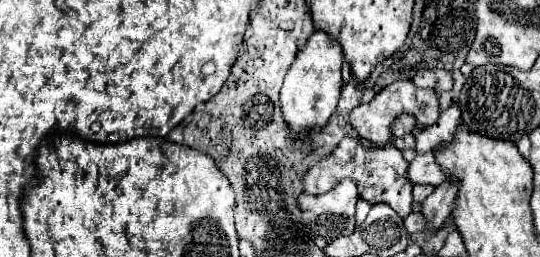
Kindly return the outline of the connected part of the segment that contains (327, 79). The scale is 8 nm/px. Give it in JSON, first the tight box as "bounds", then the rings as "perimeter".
{"bounds":[280,30,342,132],"perimeter":[[[314,30],[312,36],[306,40],[304,48],[298,50],[290,70],[284,76],[284,86],[280,90],[280,102],[284,118],[294,132],[304,130],[320,130],[336,110],[340,90],[342,90],[342,46],[330,38],[330,34],[322,34]]]}

